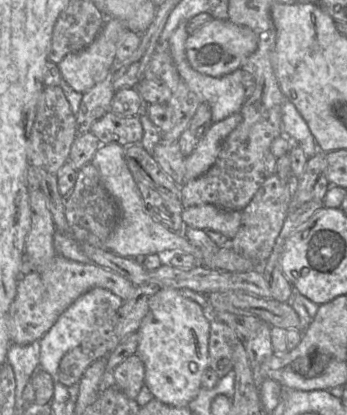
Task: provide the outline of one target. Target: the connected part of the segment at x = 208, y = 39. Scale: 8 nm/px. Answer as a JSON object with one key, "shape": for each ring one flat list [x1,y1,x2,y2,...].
{"shape":[[213,19,188,35,185,53,194,70,212,77,221,77,239,69,257,49,258,41,258,35,246,26,234,24,229,20]]}

